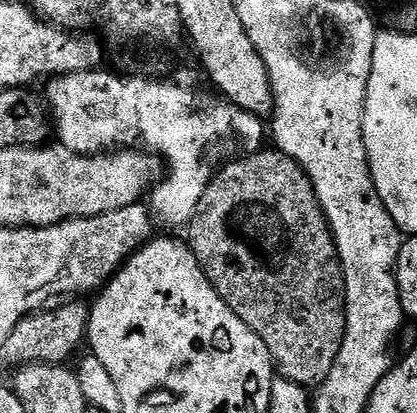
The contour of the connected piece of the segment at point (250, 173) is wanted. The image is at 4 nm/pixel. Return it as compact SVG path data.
M261 148L249 153L248 158L240 158L229 166L217 169L213 173L202 200L198 200L198 208L194 212L192 221L186 227L186 241L194 252L202 272L210 280L210 284L222 296L224 303L232 309L234 316L242 320L255 334L260 337L262 344L272 357L275 373L288 382L293 382L305 388L315 388L330 376L330 368L334 368L334 360L338 360L338 352L342 348L342 340L346 332L346 312L344 311L344 269L338 256L336 241L332 229L328 226L326 216L318 204L318 196L314 192L314 184L306 176L306 172L290 156L286 156L275 148Z

